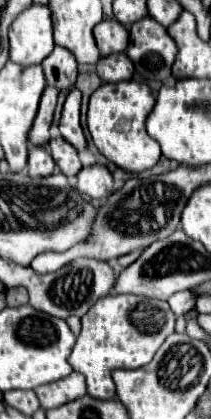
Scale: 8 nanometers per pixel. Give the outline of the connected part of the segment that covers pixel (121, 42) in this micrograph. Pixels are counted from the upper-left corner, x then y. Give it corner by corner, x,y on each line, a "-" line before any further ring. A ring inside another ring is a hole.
101,20
93,28
93,34
95,34
95,42
97,42
101,56
125,52
127,44
129,44
129,32
117,20

